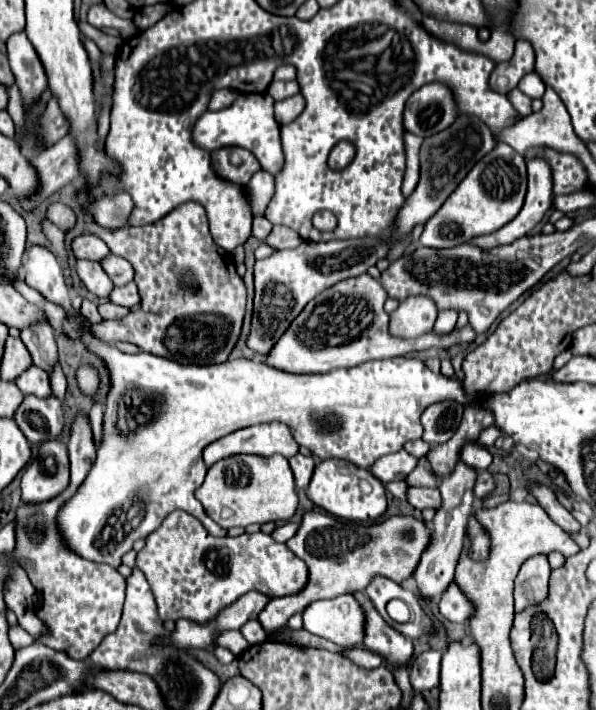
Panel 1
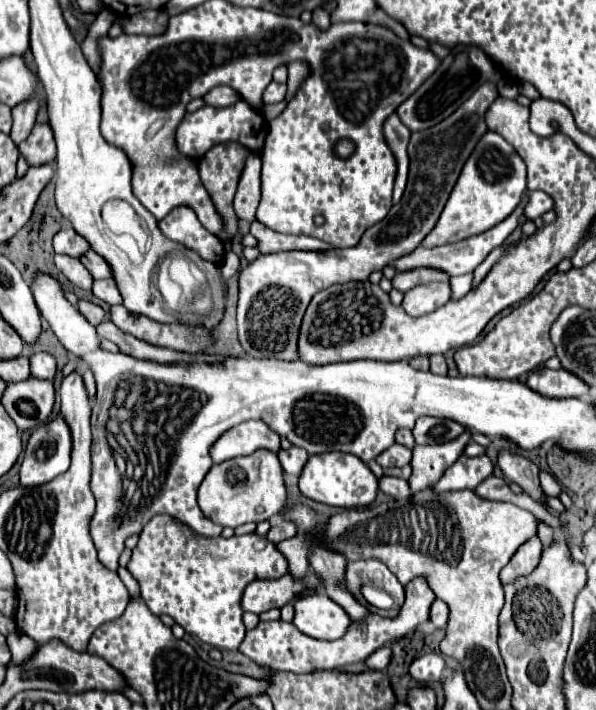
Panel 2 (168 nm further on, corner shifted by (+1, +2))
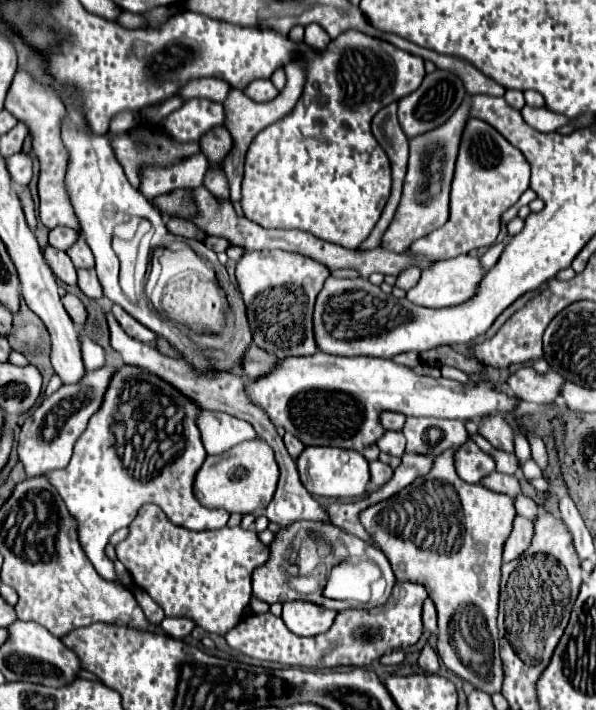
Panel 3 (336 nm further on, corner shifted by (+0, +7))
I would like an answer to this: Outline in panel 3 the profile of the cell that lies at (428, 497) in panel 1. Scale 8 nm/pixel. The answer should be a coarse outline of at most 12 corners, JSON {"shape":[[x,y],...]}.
{"shape":[[381,461],[371,463],[371,483],[383,487],[393,469]]}

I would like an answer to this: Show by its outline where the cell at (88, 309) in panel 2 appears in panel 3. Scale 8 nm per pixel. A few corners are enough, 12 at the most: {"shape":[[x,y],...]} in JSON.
{"shape":[[77,295],[61,301],[75,325],[87,321],[87,309]]}

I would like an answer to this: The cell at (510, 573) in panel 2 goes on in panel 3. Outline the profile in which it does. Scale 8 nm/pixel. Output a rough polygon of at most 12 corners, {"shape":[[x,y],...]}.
{"shape":[[517,517],[503,563],[519,559],[533,539],[533,521]]}

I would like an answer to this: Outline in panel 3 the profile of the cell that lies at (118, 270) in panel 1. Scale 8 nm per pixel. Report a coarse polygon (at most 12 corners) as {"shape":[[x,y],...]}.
{"shape":[[83,237],[67,253],[77,269],[93,269],[95,257]]}

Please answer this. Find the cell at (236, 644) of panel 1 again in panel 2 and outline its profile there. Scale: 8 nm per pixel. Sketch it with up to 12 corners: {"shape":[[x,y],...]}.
{"shape":[[160,514],[126,568],[152,614],[236,650],[252,580],[286,558]]}

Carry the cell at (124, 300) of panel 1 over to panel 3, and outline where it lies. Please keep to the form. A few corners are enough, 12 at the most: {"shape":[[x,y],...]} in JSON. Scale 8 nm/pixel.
{"shape":[[79,269],[79,287],[87,297],[103,297],[95,269]]}

